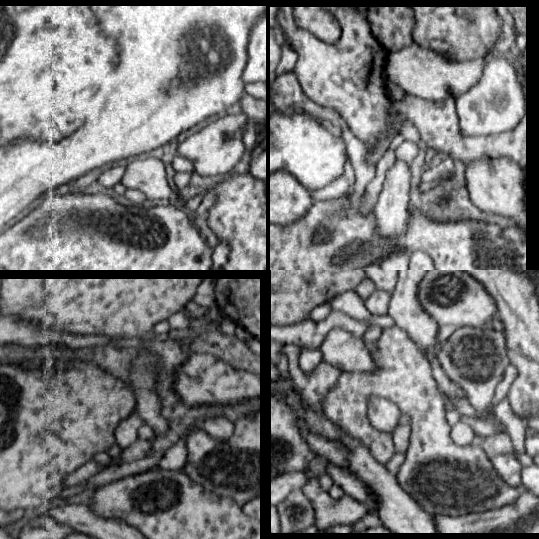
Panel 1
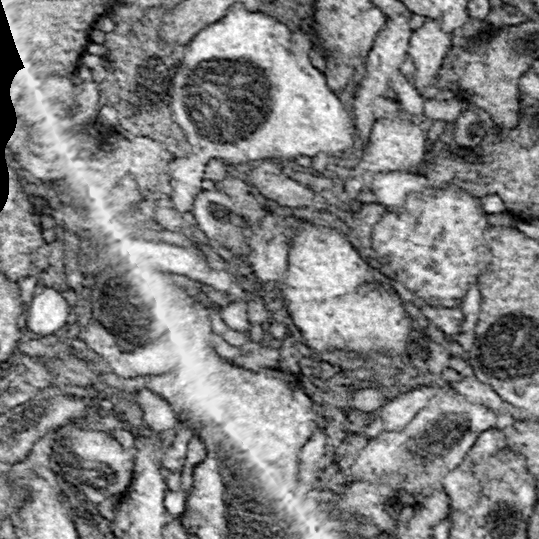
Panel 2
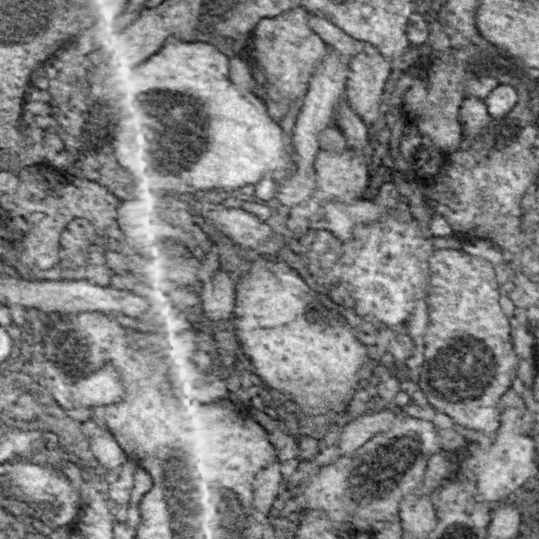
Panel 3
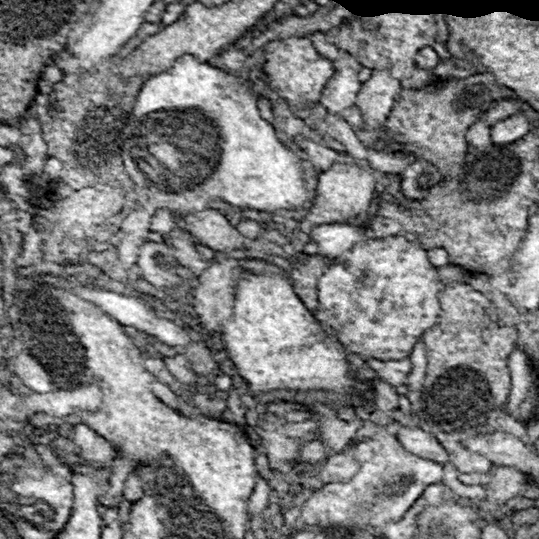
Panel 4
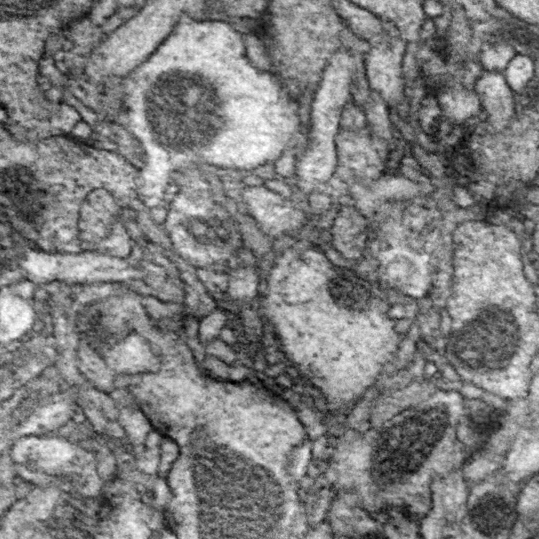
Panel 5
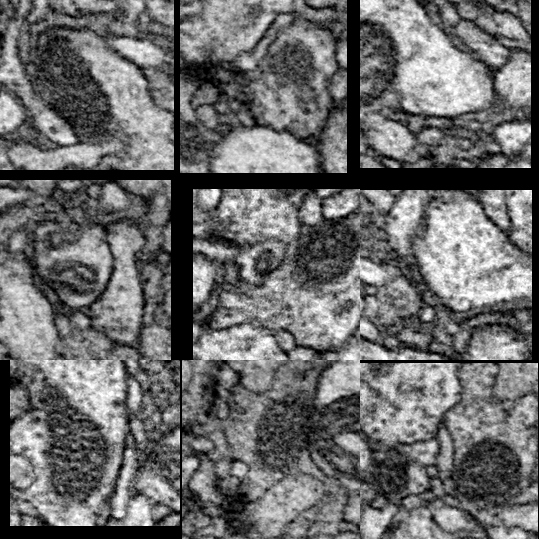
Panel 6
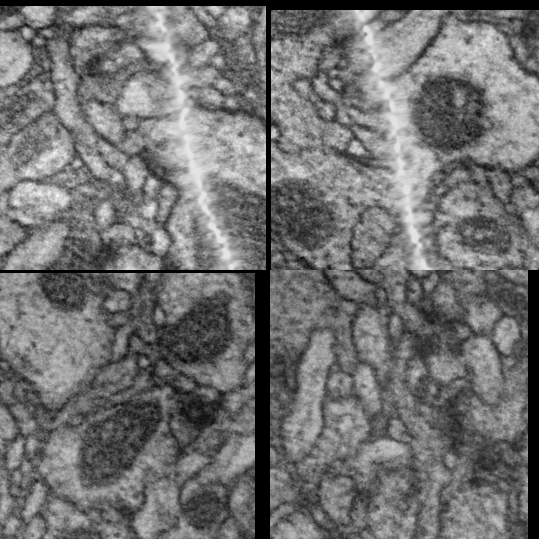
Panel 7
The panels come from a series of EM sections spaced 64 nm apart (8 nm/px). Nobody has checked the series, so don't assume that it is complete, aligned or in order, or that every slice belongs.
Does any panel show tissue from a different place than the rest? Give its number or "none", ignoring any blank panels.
1

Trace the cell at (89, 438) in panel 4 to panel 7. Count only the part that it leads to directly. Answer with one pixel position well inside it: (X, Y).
(136, 171)

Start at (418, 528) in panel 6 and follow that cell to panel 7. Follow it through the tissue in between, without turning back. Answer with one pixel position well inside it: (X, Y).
(105, 464)

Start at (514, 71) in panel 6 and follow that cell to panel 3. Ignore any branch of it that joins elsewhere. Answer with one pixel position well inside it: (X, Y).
(341, 177)

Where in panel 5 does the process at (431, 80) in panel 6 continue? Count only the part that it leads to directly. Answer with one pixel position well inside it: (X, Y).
(197, 101)

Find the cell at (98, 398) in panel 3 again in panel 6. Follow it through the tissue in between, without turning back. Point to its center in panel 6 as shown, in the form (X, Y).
(44, 165)

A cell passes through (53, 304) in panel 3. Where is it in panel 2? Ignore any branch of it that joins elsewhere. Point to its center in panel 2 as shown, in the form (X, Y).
(173, 259)

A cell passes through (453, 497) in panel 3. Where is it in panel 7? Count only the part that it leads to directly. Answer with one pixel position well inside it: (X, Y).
(205, 508)

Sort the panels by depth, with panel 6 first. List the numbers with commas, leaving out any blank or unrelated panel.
6, 4, 2, 3, 5, 7

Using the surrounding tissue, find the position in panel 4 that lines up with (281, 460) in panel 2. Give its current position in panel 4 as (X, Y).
(229, 510)

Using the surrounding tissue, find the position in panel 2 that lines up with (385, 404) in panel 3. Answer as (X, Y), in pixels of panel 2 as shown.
(434, 380)

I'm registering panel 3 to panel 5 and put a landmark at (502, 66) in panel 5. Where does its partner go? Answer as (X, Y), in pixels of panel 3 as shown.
(484, 96)

